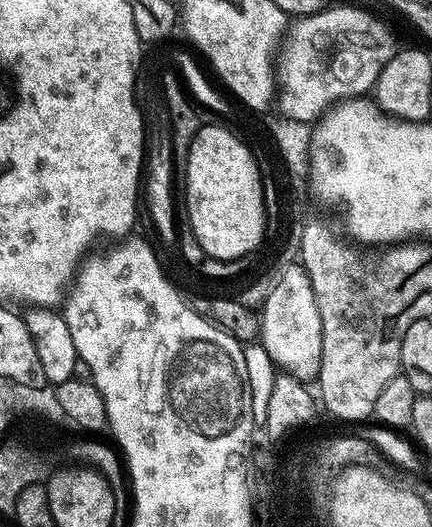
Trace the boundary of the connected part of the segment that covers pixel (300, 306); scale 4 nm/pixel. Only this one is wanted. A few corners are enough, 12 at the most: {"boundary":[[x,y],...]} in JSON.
{"boundary":[[279,271],[259,341],[281,369],[319,379],[322,316],[310,276]]}

